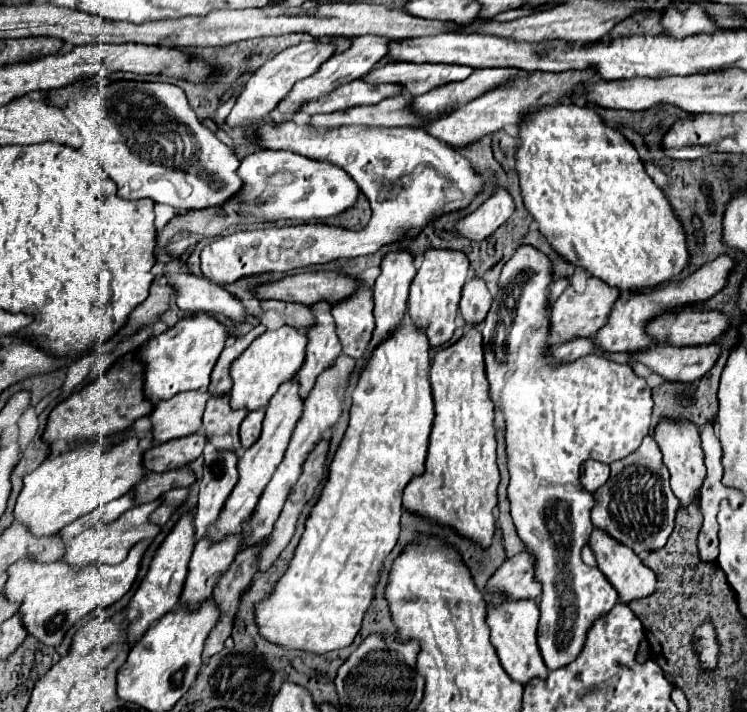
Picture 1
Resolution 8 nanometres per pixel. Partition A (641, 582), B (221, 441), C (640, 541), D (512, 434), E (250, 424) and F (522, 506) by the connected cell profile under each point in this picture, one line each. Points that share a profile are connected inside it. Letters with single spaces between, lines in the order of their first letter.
A
B
C
D F
E

